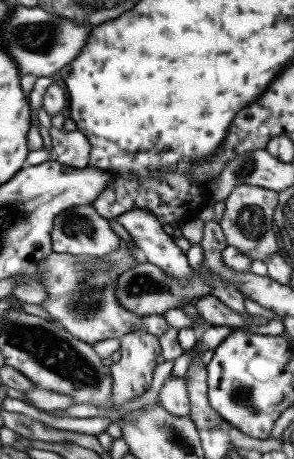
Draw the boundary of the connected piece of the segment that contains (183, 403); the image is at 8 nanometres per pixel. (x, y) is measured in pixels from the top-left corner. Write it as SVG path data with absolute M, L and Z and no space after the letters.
M170 373L170 377L166 379L166 383L162 385L160 391L160 401L162 405L174 413L174 415L192 415L192 399L190 399L190 391L188 391L188 381L184 381L180 375Z

